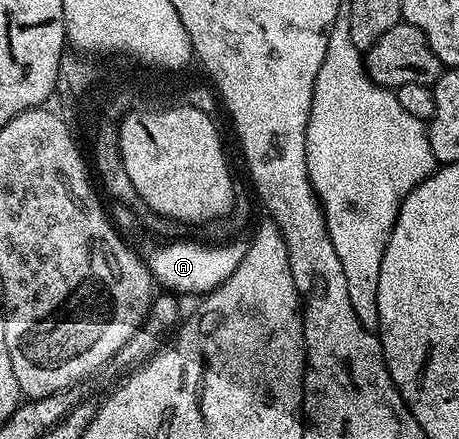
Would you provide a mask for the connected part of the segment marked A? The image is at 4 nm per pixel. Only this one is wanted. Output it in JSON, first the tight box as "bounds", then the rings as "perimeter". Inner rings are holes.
{"bounds":[109,203,248,295],"perimeter":[[[118,203],[112,204],[112,206],[109,209],[109,216],[115,228],[125,231],[125,233],[127,229],[126,236],[128,238],[136,237],[139,240],[137,252],[151,272],[154,284],[156,286],[163,285],[159,287],[168,293],[176,295],[211,293],[218,285],[223,285],[225,279],[229,279],[229,275],[233,275],[233,271],[237,271],[241,259],[245,259],[248,242],[246,240],[239,241],[243,239],[232,239],[226,243],[200,243],[198,240],[192,239],[192,241],[171,241],[168,245],[158,245],[153,238],[147,237],[135,211]]]}

